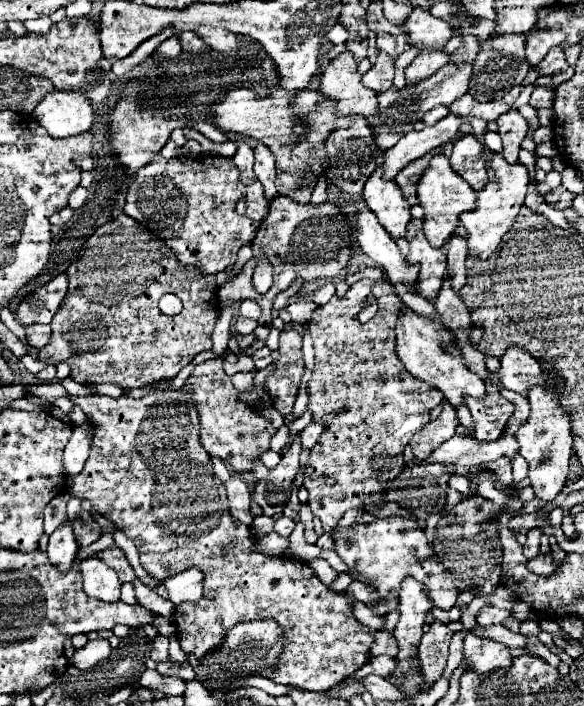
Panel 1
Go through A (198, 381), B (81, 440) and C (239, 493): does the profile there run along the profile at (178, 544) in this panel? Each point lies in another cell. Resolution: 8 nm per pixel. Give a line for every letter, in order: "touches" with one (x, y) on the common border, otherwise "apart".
A: touches (198, 420)
B: touches (90, 447)
C: touches (229, 508)

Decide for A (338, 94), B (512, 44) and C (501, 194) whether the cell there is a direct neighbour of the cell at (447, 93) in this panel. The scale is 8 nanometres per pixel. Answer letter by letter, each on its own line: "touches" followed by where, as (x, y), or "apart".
A: touches (376, 107)
B: touches (469, 78)
C: apart

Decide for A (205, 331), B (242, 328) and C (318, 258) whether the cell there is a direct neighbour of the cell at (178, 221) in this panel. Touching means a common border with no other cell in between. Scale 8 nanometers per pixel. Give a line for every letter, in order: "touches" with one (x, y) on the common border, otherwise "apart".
A: touches (155, 236)
B: apart
C: touches (256, 233)

